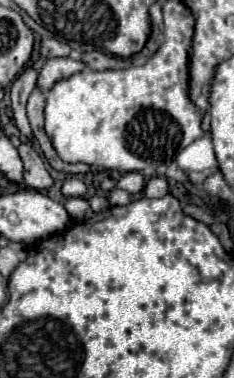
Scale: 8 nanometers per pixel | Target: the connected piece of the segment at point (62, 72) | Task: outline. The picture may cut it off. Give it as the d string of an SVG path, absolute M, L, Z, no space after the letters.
M56 57L56 59L48 59L38 75L38 87L40 91L50 91L54 87L54 83L68 79L70 75L82 71L86 65L80 61L74 61L70 57Z

